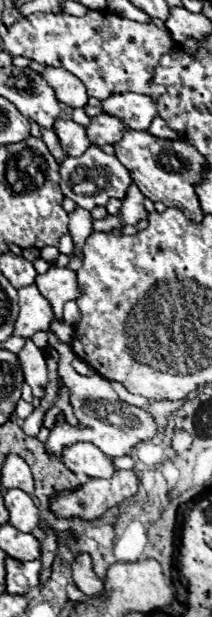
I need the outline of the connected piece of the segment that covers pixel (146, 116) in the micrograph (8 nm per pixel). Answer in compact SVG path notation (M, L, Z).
M140 93L112 95L106 101L102 101L102 109L114 117L124 119L128 129L140 129L140 131L146 131L152 119L158 117L156 101Z

